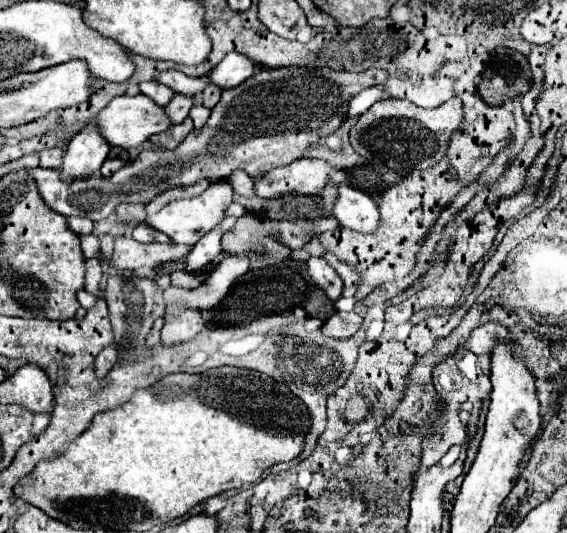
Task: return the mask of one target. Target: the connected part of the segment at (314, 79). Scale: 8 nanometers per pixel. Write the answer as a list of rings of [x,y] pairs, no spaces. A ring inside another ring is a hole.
[[[305,67],[261,69],[241,85],[225,89],[221,101],[211,109],[211,117],[201,129],[193,129],[175,149],[143,149],[135,161],[115,171],[111,177],[61,179],[59,169],[31,169],[43,201],[57,213],[79,215],[91,221],[109,217],[121,203],[149,203],[159,193],[173,187],[189,187],[201,179],[227,181],[237,169],[243,169],[253,181],[277,167],[285,167],[303,157],[311,143],[327,137],[347,117],[353,95],[367,87],[383,85],[389,73],[385,69],[367,69],[361,73]]]

